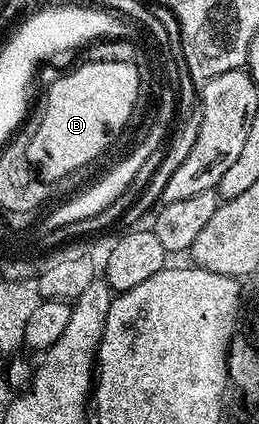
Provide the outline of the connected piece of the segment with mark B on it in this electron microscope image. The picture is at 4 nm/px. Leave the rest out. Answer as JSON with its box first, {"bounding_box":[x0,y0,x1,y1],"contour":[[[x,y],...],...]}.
{"bounding_box":[29,57,138,180],"contour":[[[119,57],[83,62],[83,67],[76,68],[71,75],[60,76],[44,91],[44,97],[50,100],[50,107],[41,108],[40,115],[46,121],[38,121],[36,129],[33,128],[29,150],[31,164],[37,168],[43,180],[62,179],[72,174],[77,167],[88,166],[93,159],[100,158],[109,149],[110,142],[125,129],[138,103],[138,71],[132,64],[125,63],[124,59]]]}

